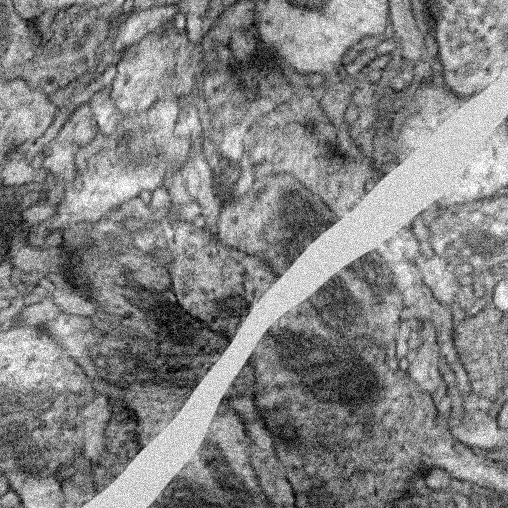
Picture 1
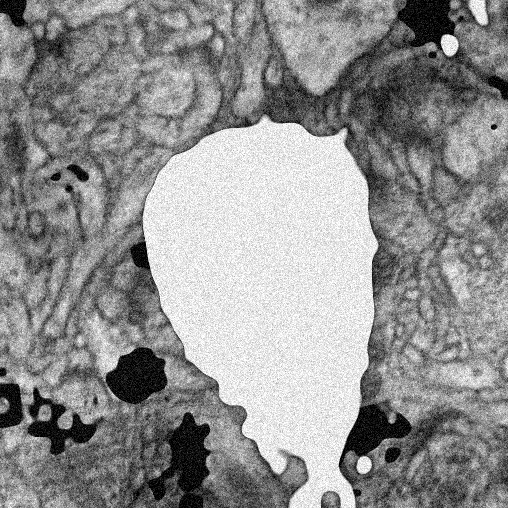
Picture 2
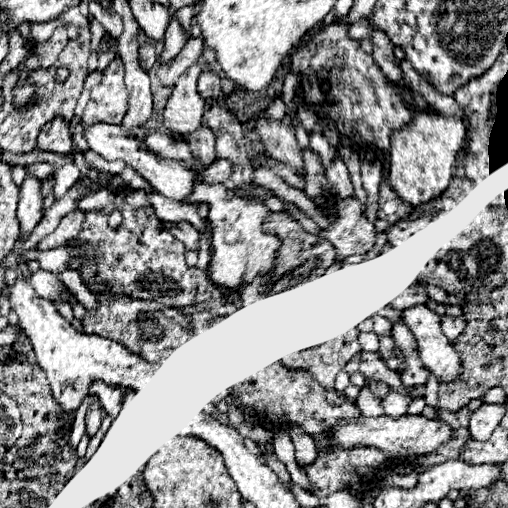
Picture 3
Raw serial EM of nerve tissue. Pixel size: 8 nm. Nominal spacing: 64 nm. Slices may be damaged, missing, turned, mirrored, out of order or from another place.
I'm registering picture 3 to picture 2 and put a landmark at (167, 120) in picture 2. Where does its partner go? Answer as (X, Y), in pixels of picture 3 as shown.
(101, 124)

